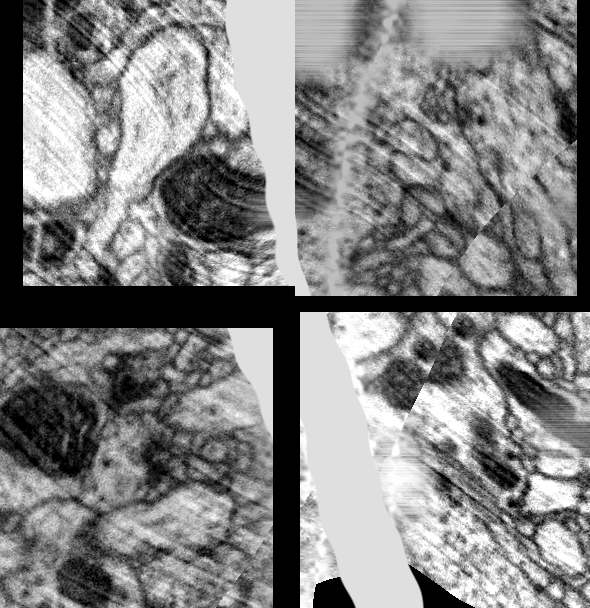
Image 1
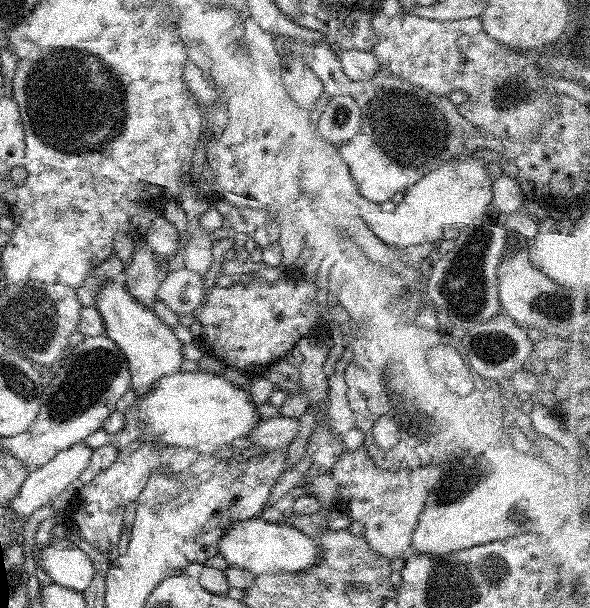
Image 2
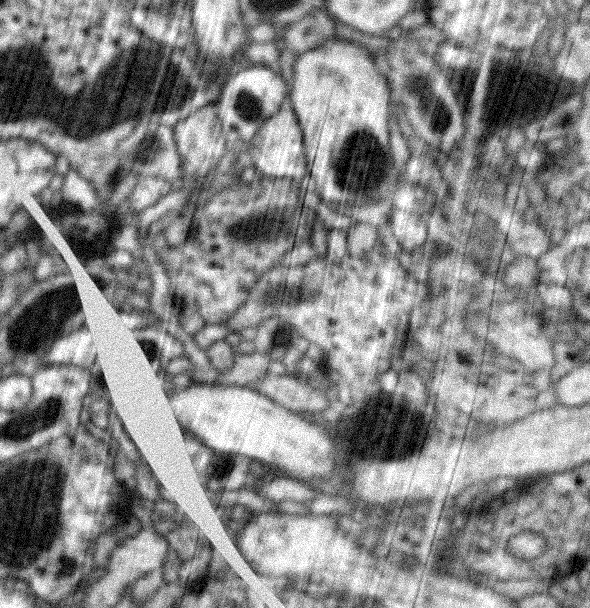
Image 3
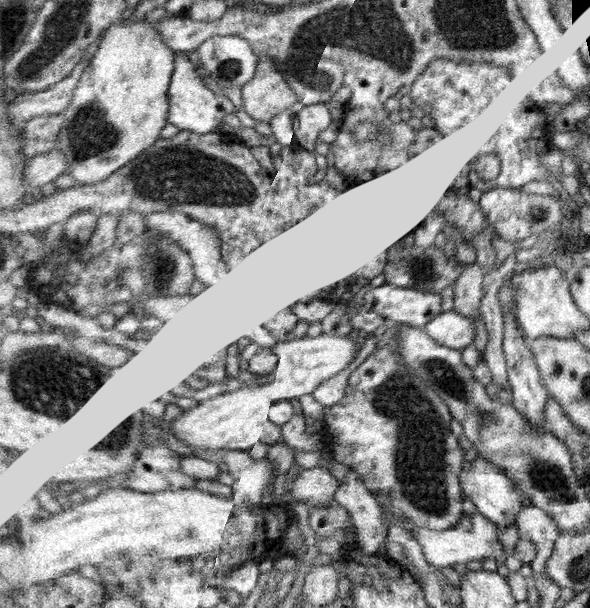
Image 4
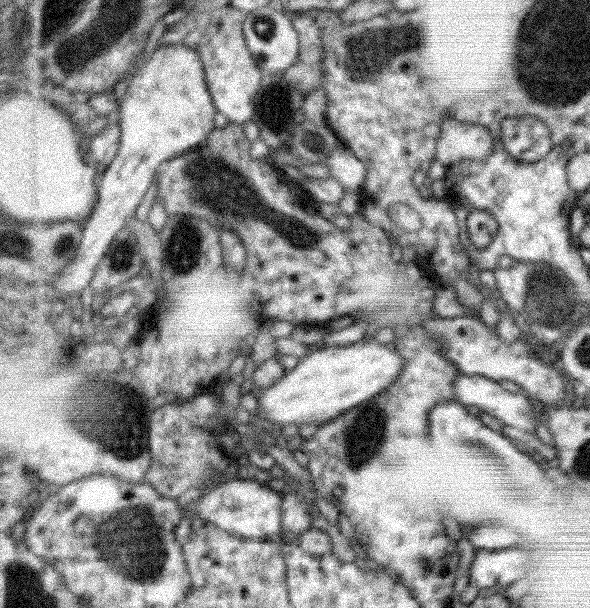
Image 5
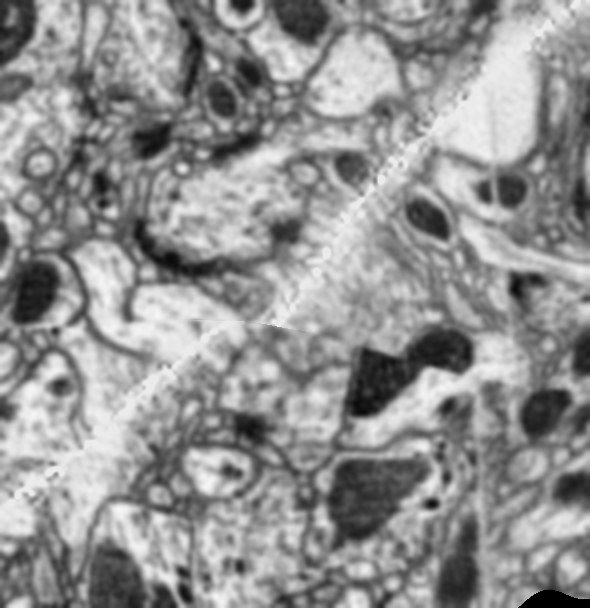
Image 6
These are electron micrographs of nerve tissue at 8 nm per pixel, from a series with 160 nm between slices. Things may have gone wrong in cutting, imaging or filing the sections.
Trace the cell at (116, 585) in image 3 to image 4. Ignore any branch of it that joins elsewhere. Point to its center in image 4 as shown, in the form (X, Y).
(316, 486)

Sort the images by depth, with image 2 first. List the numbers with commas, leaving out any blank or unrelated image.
2, 6, 5, 1, 4, 3

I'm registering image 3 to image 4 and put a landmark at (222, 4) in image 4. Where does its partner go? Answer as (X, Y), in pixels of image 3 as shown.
(253, 38)

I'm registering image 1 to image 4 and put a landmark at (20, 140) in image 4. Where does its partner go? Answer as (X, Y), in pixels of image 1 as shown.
(78, 113)

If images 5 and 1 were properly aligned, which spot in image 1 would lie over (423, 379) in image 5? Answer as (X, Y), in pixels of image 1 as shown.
(487, 320)

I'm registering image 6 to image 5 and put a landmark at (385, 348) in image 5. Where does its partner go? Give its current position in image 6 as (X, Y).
(160, 293)

